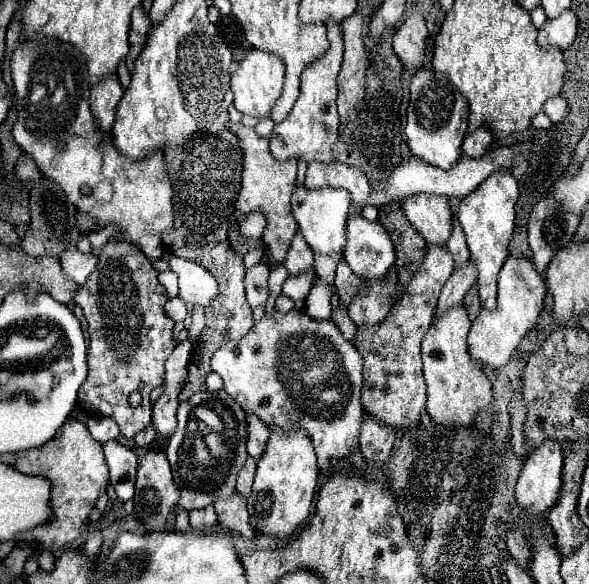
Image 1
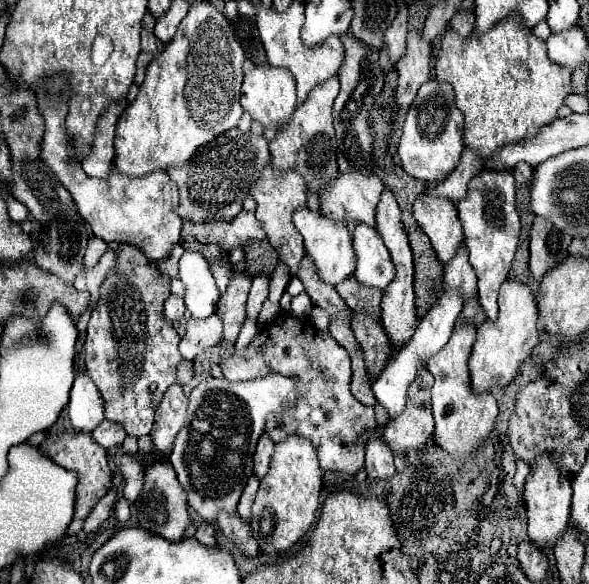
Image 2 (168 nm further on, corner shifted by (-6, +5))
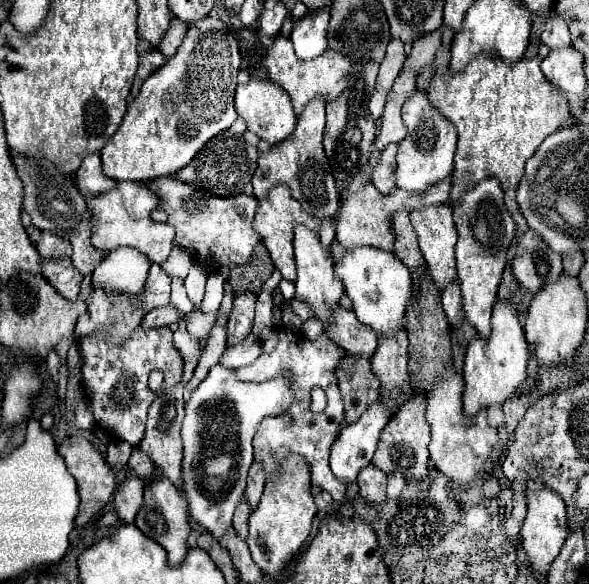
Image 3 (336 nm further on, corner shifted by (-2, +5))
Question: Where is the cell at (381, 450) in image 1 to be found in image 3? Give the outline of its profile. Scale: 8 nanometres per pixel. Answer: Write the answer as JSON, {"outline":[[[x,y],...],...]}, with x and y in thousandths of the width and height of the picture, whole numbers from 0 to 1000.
{"outline":[[[621,798],[608,812],[608,832],[615,856],[628,863],[649,863],[655,856],[655,812],[638,798]]]}

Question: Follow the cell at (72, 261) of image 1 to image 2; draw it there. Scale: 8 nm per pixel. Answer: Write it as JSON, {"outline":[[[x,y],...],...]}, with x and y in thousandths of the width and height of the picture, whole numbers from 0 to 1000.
{"outline":[[[183,428],[173,442],[170,442],[170,449],[160,455],[160,459],[139,459],[136,462],[136,469],[129,473],[129,479],[126,479],[126,493],[129,497],[149,497],[153,503],[156,503],[156,514],[153,514],[153,527],[160,527],[160,521],[163,521],[163,514],[166,514],[166,497],[170,497],[170,486],[173,486],[173,479],[177,479],[177,473],[180,473],[180,466],[194,455],[194,428]]]}

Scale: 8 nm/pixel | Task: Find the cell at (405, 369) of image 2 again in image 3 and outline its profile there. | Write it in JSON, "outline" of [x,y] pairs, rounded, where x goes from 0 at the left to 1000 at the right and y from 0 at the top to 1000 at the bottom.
{"outline":[[[635,688],[628,695],[628,702],[621,702],[608,723],[601,723],[598,729],[587,729],[577,747],[570,750],[570,757],[564,760],[564,774],[560,774],[560,801],[567,808],[567,815],[574,822],[581,822],[587,832],[604,825],[604,815],[608,808],[628,795],[632,788],[632,777],[638,771],[638,760],[642,760],[642,750],[645,750],[645,740],[652,736],[652,729],[659,726],[659,719],[666,716],[666,709],[659,709],[659,702],[652,702],[652,688]]]}

